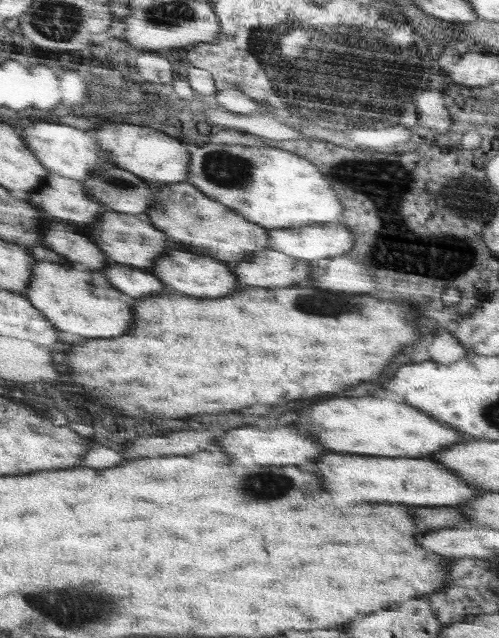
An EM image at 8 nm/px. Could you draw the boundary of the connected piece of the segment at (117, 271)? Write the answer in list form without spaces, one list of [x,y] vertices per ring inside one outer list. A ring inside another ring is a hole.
[[[113,262],[103,270],[110,281],[130,297],[148,298],[160,294],[160,290],[167,290],[156,276],[130,265]]]

